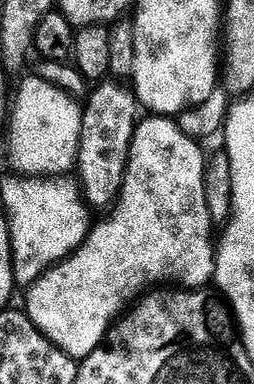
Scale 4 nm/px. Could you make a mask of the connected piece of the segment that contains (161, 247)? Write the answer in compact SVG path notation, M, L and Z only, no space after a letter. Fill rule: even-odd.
M155 114L147 118L149 120L141 119L136 125L124 185L120 199L111 209L112 217L102 221L97 228L95 225L83 244L67 260L61 260L55 268L48 269L29 291L32 293L28 296L26 315L52 343L77 362L104 341L104 335L117 317L145 290L153 286L200 290L211 285L216 274L214 236L212 240L214 225L206 206L205 149L187 136L175 119Z

